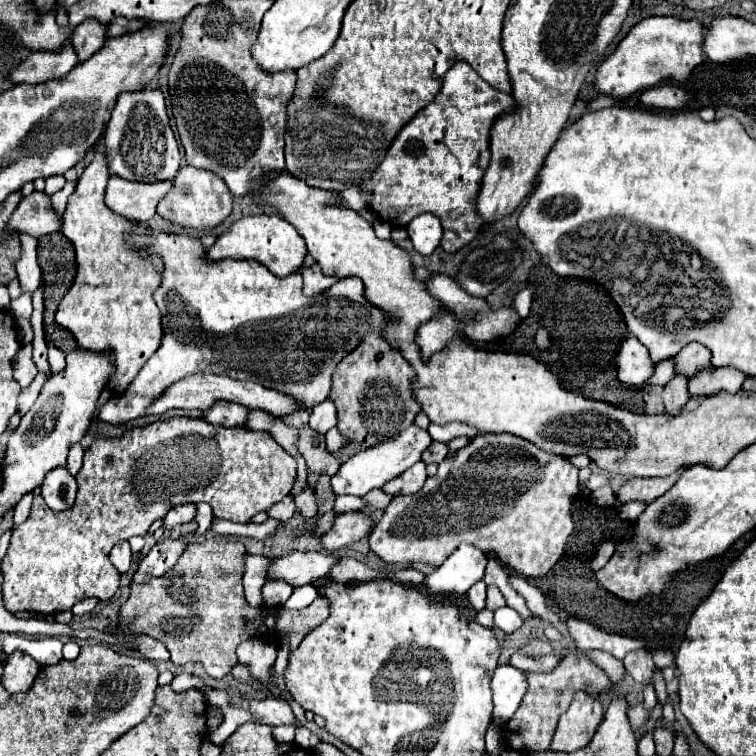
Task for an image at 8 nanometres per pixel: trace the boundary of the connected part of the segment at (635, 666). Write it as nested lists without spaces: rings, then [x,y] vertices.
[[[633,650],[623,658],[623,662],[625,662],[625,670],[631,674],[635,682],[645,684],[651,680],[655,664],[649,650]]]

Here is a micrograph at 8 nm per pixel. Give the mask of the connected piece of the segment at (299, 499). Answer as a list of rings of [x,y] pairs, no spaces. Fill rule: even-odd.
[[[305,482],[301,494],[295,496],[295,506],[297,506],[297,512],[301,514],[301,518],[307,524],[317,518],[317,502],[313,498],[313,486],[309,482]]]

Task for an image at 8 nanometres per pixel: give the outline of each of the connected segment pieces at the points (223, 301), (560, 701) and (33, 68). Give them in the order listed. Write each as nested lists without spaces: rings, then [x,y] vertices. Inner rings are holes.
[[[147,226],[147,230],[147,234],[131,230],[131,236],[125,236],[125,242],[133,250],[149,252],[163,260],[161,284],[153,298],[163,316],[165,336],[161,348],[143,364],[129,388],[101,408],[99,418],[107,424],[117,426],[139,418],[143,408],[147,408],[147,404],[167,388],[167,384],[173,384],[187,374],[221,374],[235,380],[251,380],[279,392],[291,392],[291,396],[299,396],[299,400],[303,400],[305,408],[311,408],[329,396],[335,364],[339,364],[339,360],[343,360],[343,356],[347,356],[367,332],[375,330],[381,334],[385,324],[383,312],[363,300],[363,284],[359,278],[343,278],[323,294],[307,298],[301,292],[299,272],[287,278],[277,278],[255,260],[207,260],[207,250],[197,236],[165,232],[151,226]]]
[[[581,650],[567,654],[553,672],[529,672],[529,690],[515,716],[509,722],[511,748],[513,750],[549,750],[551,736],[555,734],[555,724],[559,716],[569,708],[575,694],[587,692],[595,698],[611,692],[611,682],[607,674]]]
[[[65,46],[59,54],[55,52],[33,52],[23,60],[11,74],[13,84],[41,84],[53,78],[67,76],[77,66],[77,56],[71,46]]]

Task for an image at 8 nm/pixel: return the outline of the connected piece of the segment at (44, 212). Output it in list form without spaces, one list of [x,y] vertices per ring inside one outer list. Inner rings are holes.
[[[33,192],[25,196],[15,212],[11,214],[11,220],[5,226],[5,238],[9,234],[29,234],[33,238],[41,238],[45,234],[51,234],[61,228],[61,222],[55,218],[49,196],[43,192]]]

